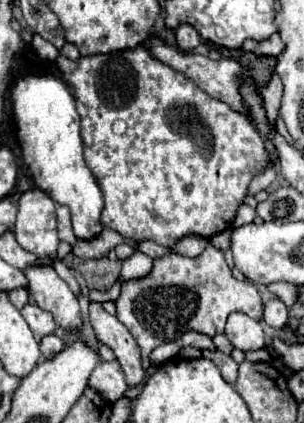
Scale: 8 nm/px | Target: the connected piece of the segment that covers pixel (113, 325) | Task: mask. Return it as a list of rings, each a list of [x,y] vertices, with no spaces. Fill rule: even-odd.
[[[90,303],[90,323],[96,331],[96,339],[114,351],[126,375],[126,385],[140,385],[146,377],[146,369],[142,367],[140,349],[132,333],[116,317],[108,315],[100,303]]]

